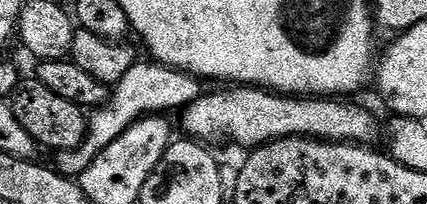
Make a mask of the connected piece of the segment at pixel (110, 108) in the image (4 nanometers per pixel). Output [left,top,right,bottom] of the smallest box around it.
[57,62,205,178]

